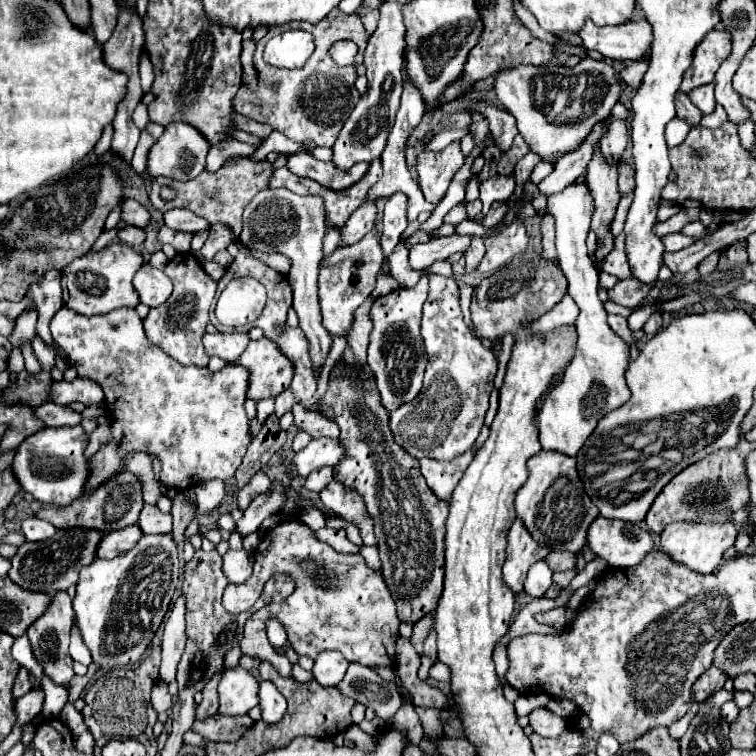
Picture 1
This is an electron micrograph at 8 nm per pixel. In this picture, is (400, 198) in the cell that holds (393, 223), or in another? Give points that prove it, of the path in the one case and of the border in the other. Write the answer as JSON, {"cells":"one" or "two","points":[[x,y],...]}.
{"cells":"one","points":[[394,211]]}

